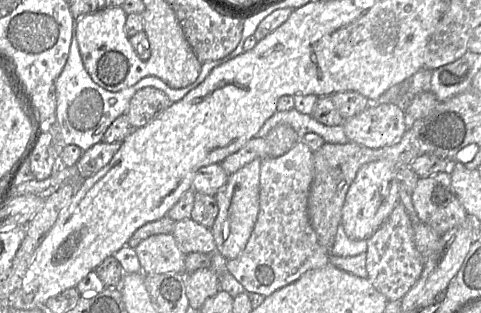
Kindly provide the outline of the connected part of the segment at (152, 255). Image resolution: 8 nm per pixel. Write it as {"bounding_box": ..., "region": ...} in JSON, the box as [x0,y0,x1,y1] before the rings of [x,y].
{"bounding_box":[134,233,186,274],"region":[[[171,233],[149,236],[134,249],[144,274],[185,273],[186,254]]]}

